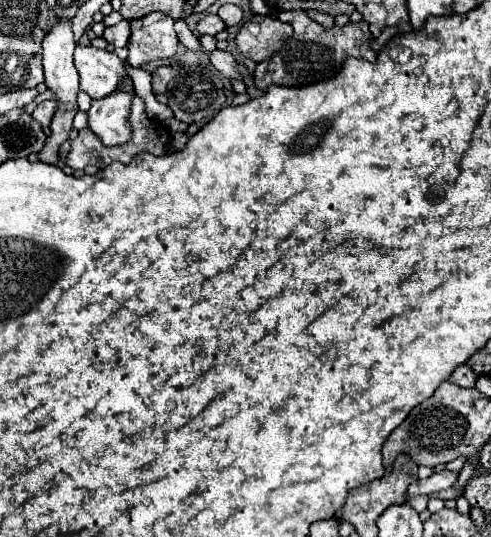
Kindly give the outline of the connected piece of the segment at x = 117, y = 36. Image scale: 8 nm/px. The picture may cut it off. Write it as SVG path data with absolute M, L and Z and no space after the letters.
M122 20L122 22L118 22L116 26L108 26L108 28L104 30L104 40L106 40L108 44L116 46L116 48L126 46L128 40L130 40L130 22Z

